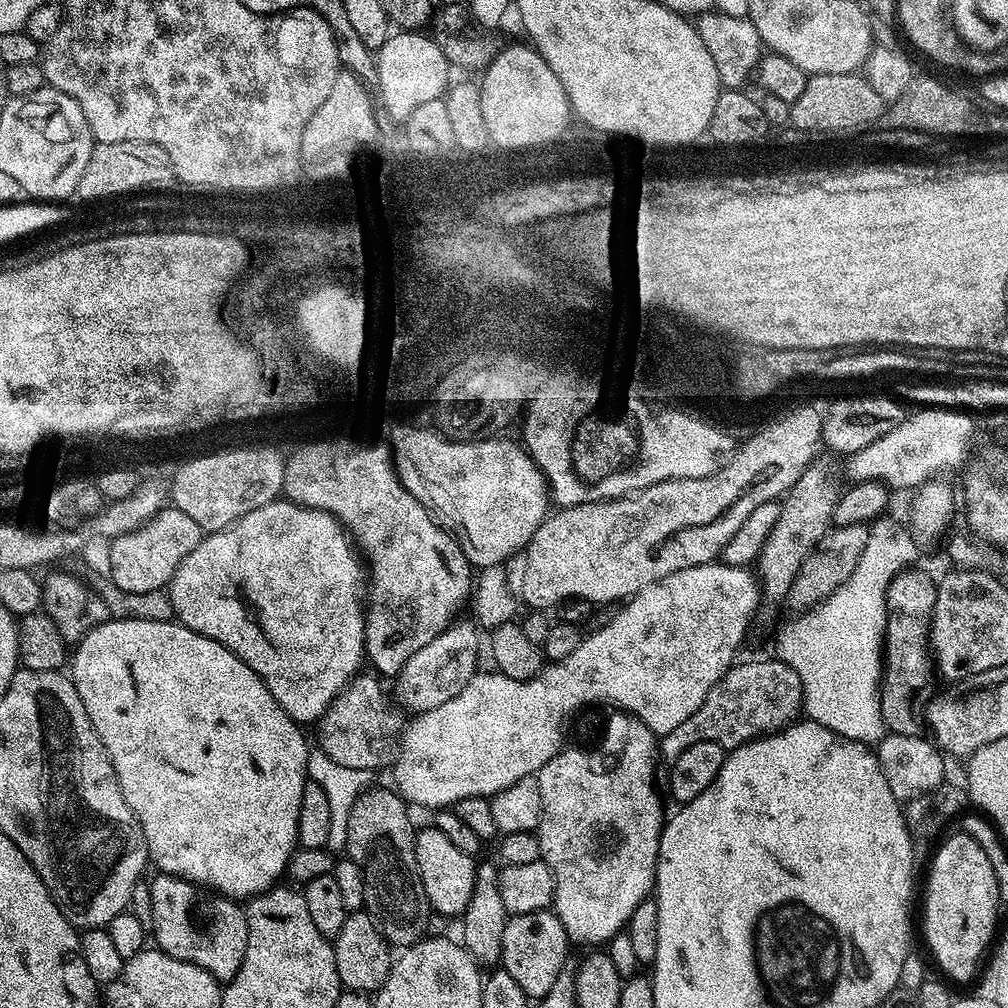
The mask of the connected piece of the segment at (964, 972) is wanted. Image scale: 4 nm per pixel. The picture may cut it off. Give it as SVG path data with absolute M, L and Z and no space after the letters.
M957 834L942 844L935 849L936 857L934 852L932 869L928 872L928 893L924 896L924 940L949 981L968 980L977 975L981 967L980 955L984 951L987 953L993 943L992 931L996 928L1000 891L990 858L986 858L982 846L978 846L974 838Z

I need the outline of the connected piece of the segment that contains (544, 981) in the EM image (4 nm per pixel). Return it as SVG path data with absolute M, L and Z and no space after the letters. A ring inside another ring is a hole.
M555 911L531 912L513 916L502 934L502 967L507 970L514 982L526 990L530 998L542 998L550 994L550 986L558 982L558 974L569 963L570 941L562 922Z

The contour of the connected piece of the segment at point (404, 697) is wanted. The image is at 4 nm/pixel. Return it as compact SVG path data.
M464 619L453 620L445 632L434 638L434 642L426 642L426 646L422 646L422 650L418 650L418 654L414 654L414 658L410 658L410 662L406 662L399 676L395 677L395 699L405 709L408 707L409 713L419 714L434 710L434 706L443 706L450 702L450 698L462 694L462 690L466 690L466 682L476 677L482 632L471 619Z

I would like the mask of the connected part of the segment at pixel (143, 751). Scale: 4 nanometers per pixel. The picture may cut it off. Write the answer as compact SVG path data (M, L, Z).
M109 618L105 624L100 624L94 630L90 630L81 638L79 644L75 645L74 651L70 656L70 668L72 664L72 672L70 671L70 679L73 686L78 690L78 698L82 698L82 706L86 706L86 714L90 714L90 722L94 726L94 730L98 734L98 738L104 743L104 748L108 752L110 762L114 766L114 770L118 774L118 782L122 786L122 794L126 798L126 802L130 806L130 810L134 810L134 814L138 818L138 822L144 831L146 838L146 846L148 847L148 859L153 865L157 864L159 871L171 876L181 876L184 880L190 880L193 884L199 884L221 896L229 898L251 898L260 895L262 892L268 891L277 883L276 880L280 875L284 876L294 852L298 845L296 835L298 834L298 810L302 806L302 790L306 781L309 779L307 772L307 762L310 753L310 746L304 741L301 725L291 720L286 714L286 710L282 710L282 706L274 698L274 694L270 694L270 690L262 682L262 678L258 678L258 674L254 674L254 670L250 670L250 666L246 666L246 662L242 662L238 657L226 650L226 646L222 646L218 642L214 642L210 638L206 638L202 634L198 634L194 630L184 627L179 622L172 620L122 620L119 618Z

